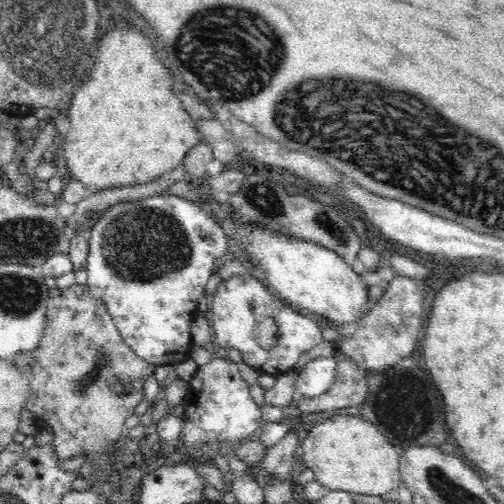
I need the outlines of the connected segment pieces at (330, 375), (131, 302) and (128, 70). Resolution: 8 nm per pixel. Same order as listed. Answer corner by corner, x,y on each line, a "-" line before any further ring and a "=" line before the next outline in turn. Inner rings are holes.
339,356
312,359
298,374
295,389
304,398
318,398
328,392
336,378
=
160,192
158,196
148,196
136,202
108,206
88,237
89,257
86,258
85,269
90,294
104,302
130,349
153,365
174,365
188,359
194,343
191,326
197,315
196,306
205,294
209,278
216,272
216,258
227,254
230,246
229,236
220,219
200,203
=
114,28
102,38
92,78
84,82
64,112
71,126
59,146
69,175
82,182
89,192
146,184
169,174
183,164
190,148
199,140
195,120
178,101
168,68
154,56
150,40
134,28

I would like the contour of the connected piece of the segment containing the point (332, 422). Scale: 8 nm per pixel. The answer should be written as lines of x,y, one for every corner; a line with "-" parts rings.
334,415
322,423
313,425
302,436
300,449
303,450
303,461
315,474
315,480
330,490
343,490
354,494
382,496
400,486
399,473
400,448
394,448
376,428
376,425
356,416

